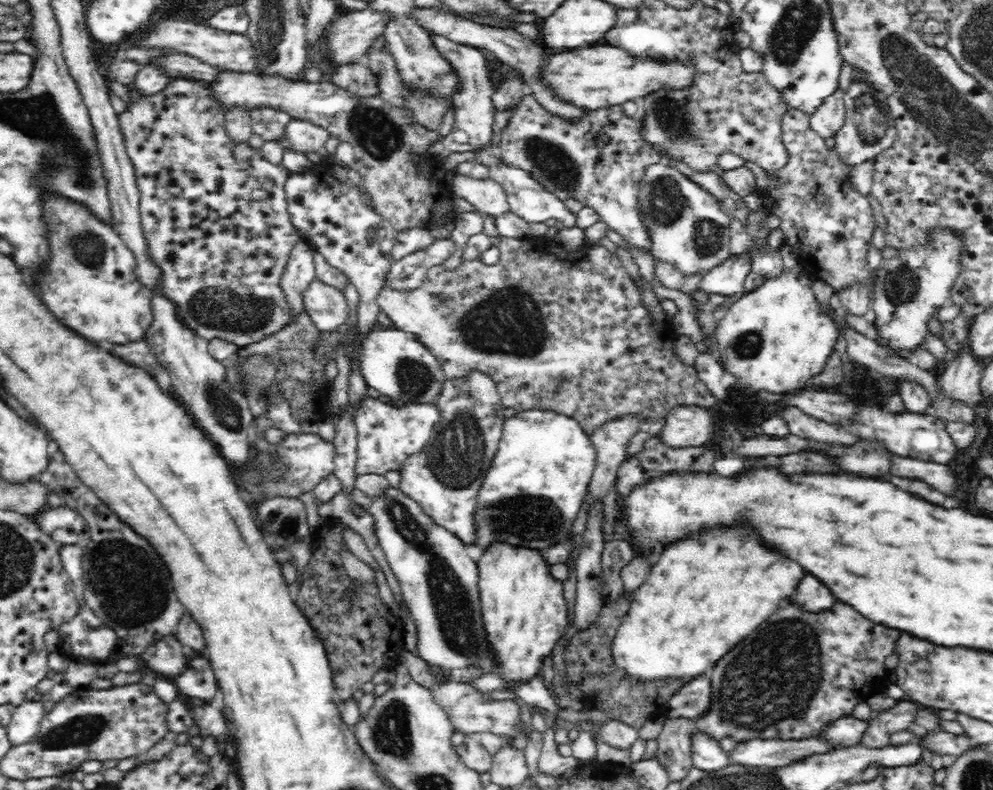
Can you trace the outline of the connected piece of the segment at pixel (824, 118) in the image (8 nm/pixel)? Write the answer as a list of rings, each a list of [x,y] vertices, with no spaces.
[[[837,87],[811,114],[811,126],[823,137],[834,136],[844,122],[845,108],[842,102],[844,93],[842,88]]]

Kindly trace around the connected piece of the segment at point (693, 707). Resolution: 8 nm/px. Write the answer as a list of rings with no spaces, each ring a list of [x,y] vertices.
[[[705,670],[702,674],[694,676],[686,684],[680,687],[676,694],[668,699],[668,718],[684,716],[693,721],[708,708],[708,698],[710,698],[710,675]]]

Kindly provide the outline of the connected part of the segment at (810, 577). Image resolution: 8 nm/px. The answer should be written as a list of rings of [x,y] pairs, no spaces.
[[[806,574],[804,580],[800,582],[796,602],[800,602],[806,610],[818,612],[818,610],[832,608],[836,598],[834,598],[832,590],[820,578],[816,578],[814,574]]]

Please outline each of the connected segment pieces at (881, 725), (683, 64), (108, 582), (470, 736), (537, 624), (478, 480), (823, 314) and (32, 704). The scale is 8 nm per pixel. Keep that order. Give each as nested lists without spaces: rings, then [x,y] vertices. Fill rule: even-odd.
[[[908,697],[902,698],[896,706],[878,713],[869,722],[868,730],[861,742],[870,748],[884,748],[890,745],[890,736],[900,730],[916,729],[917,716],[924,708],[922,704]]]
[[[588,46],[552,55],[545,80],[553,84],[560,98],[591,110],[621,105],[628,100],[642,100],[658,91],[683,91],[694,85],[698,63],[692,59],[656,55],[632,55],[624,47]]]
[[[51,446],[48,452],[47,466],[44,471],[39,474],[38,478],[42,483],[51,486],[51,489],[58,496],[62,496],[66,507],[79,512],[89,524],[91,538],[85,544],[85,553],[83,556],[84,571],[84,588],[83,597],[85,603],[92,609],[92,612],[98,618],[104,621],[106,626],[115,629],[117,634],[114,650],[110,650],[110,654],[106,659],[116,659],[120,656],[140,656],[148,650],[149,645],[155,645],[157,642],[164,640],[167,636],[174,635],[178,630],[180,619],[189,614],[184,603],[180,602],[177,597],[172,579],[171,572],[167,564],[160,558],[160,554],[156,552],[156,548],[137,530],[134,530],[127,522],[116,514],[110,506],[107,505],[97,494],[93,488],[86,486],[84,481],[78,477],[74,468],[61,448]]]
[[[454,731],[448,736],[448,745],[456,753],[456,757],[468,768],[480,773],[491,770],[493,757],[480,743],[479,734]]]
[[[490,542],[477,563],[483,626],[499,654],[501,674],[530,678],[566,630],[564,583],[552,574],[544,549]]]
[[[472,373],[460,381],[447,379],[444,383],[443,394],[435,403],[444,420],[434,428],[424,449],[410,456],[398,471],[402,475],[399,489],[438,526],[470,546],[478,542],[479,490],[503,434],[505,408],[494,381],[482,373]]]
[[[782,245],[779,251],[782,255],[783,270],[764,280],[756,289],[737,296],[725,317],[719,320],[717,339],[725,368],[735,375],[740,389],[749,393],[759,394],[761,390],[784,393],[784,390],[806,386],[812,376],[824,370],[827,360],[835,352],[834,346],[840,332],[840,323],[834,319],[832,313],[825,311],[816,299],[808,277],[802,274],[797,254],[794,254],[788,245]]]
[[[32,693],[20,704],[15,705],[7,726],[8,736],[13,746],[32,740],[38,734],[40,723],[45,716],[44,701],[34,700]]]

